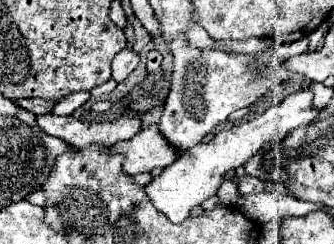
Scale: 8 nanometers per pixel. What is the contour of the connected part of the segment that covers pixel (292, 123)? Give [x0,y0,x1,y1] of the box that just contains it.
[144,90,318,224]

